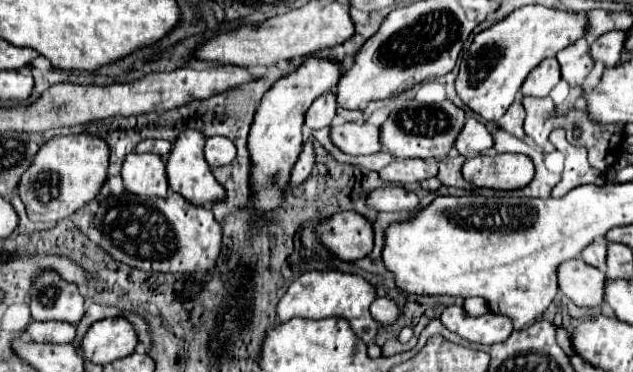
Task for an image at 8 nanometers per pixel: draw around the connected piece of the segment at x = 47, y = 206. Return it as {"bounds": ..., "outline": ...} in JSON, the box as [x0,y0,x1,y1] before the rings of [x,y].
{"bounds":[19,135,109,221],"outline":[[[65,135],[47,141],[19,183],[21,201],[31,221],[59,221],[93,201],[107,177],[109,147],[91,135]]]}

